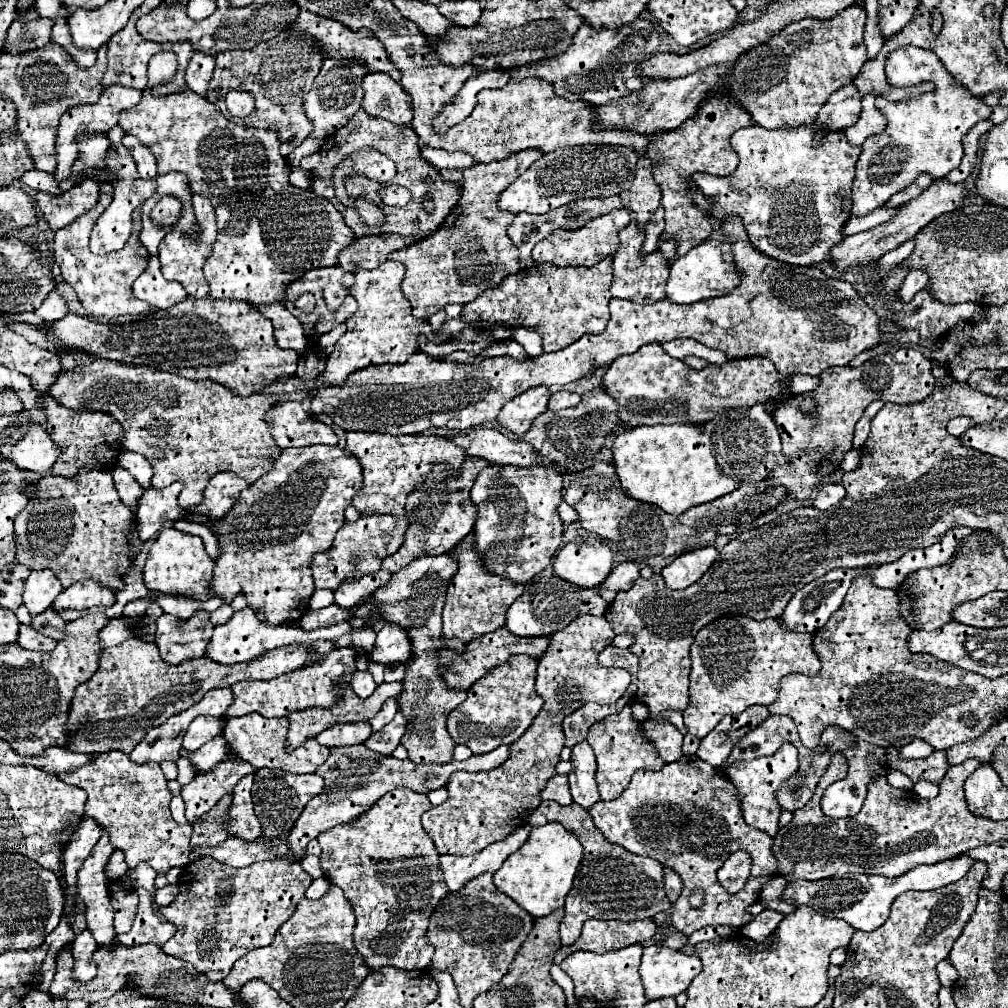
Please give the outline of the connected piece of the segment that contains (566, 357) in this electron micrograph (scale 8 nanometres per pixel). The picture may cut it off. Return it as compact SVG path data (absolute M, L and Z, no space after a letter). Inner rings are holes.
M737 215L727 217L719 223L721 223L721 229L725 231L727 241L731 241L729 245L733 249L733 263L741 277L741 283L723 297L705 299L703 303L693 303L693 305L679 305L679 303L671 303L669 299L655 301L653 305L639 305L627 299L611 299L611 305L609 305L611 319L603 333L583 335L581 339L577 339L575 343L571 343L569 347L561 351L543 353L523 363L511 357L489 357L489 359L483 359L483 363L479 365L457 365L457 363L437 361L425 353L413 353L411 359L403 365L395 363L395 365L383 365L383 367L365 367L363 371L355 371L351 379L347 379L347 383L343 385L319 387L319 395L311 399L311 411L329 415L333 423L339 425L343 431L375 431L375 433L387 433L387 435L421 433L429 427L449 427L449 429L467 431L481 423L495 421L499 415L499 409L505 403L509 403L515 395L527 391L529 387L567 385L571 381L581 379L593 367L607 367L613 359L617 359L617 355L629 355L637 351L637 347L643 347L651 341L667 343L673 339L695 339L707 347L721 349L729 359L753 357L753 355L767 357L769 361L773 361L773 365L777 367L781 375L795 375L795 373L819 375L819 371L825 371L827 367L849 365L859 353L873 349L875 343L879 343L881 339L879 317L863 301L863 297L855 291L851 283L827 277L817 267L787 265L783 261L777 261L773 257L759 253L755 247L751 247L747 231Z

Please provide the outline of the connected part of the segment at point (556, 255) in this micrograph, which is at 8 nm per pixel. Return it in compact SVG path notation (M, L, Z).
M619 209L619 211L611 211L607 215L599 215L591 221L585 223L585 227L581 229L553 229L543 241L539 241L533 247L533 259L535 263L553 263L557 267L593 267L599 261L603 261L605 257L615 257L619 251L619 231L629 225L631 215L627 209Z

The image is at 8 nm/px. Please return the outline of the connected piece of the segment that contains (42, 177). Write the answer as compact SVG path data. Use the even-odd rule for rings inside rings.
M27 171L19 181L17 181L19 187L31 187L31 189L41 189L41 191L47 191L51 195L59 195L59 187L57 187L57 181L53 179L53 175L49 173L43 173L43 171Z

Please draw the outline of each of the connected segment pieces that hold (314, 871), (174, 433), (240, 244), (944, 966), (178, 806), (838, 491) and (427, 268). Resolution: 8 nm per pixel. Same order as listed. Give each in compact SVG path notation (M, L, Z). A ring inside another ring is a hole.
M313 855L303 857L303 859L301 859L301 867L303 867L303 871L307 871L313 879L317 879L317 877L323 875L323 871L321 871L321 867L319 867L319 857L313 857Z
M59 351L63 363L63 375L53 383L49 395L63 403L65 407L91 407L111 411L115 419L127 431L123 439L123 447L137 451L149 459L155 469L153 487L163 489L173 483L181 481L185 485L181 495L181 507L189 509L198 505L203 499L203 491L209 479L223 471L233 471L237 475L247 477L249 483L255 483L261 475L265 475L275 459L281 455L275 437L271 435L271 425L265 415L279 405L279 395L271 393L251 393L247 397L229 391L213 381L191 381L175 373L159 371L153 367L139 367L139 365L125 365L125 363L111 363L107 359L95 359L83 353L69 353Z
M147 89L143 91L139 105L121 111L119 125L125 133L137 137L145 147L151 149L157 159L159 175L171 171L185 173L191 191L205 195L211 201L217 213L219 229L211 257L203 265L211 299L239 299L255 307L285 303L287 287L295 279L305 275L309 269L337 265L337 255L355 239L341 211L337 211L329 199L319 197L311 189L297 189L289 183L289 161L279 153L281 141L275 129L251 129L237 125L229 121L213 103L191 89L165 97L151 97ZM197 131L205 135L201 135L201 139L193 137L191 133Z
M943 959L939 965L937 965L937 975L939 975L939 981L943 987L953 987L955 981L957 981L957 971L955 967L949 963L949 959Z
M180 795L172 798L170 802L170 811L173 819L175 819L179 825L185 825L185 823L187 823L185 816L185 802Z
M823 485L813 501L813 507L817 509L829 509L833 505L837 505L841 499L845 497L845 487L843 485Z
M525 149L503 163L479 163L477 167L465 169L461 199L441 227L417 243L389 253L387 259L401 261L407 267L401 289L417 319L427 321L449 303L471 303L485 289L501 285L507 275L519 273L519 251L507 235L515 213L499 209L499 195L541 155L541 151Z

